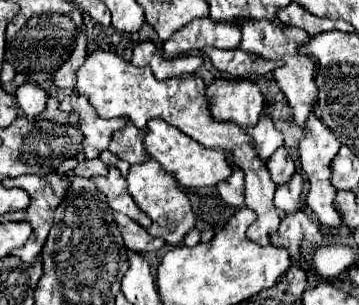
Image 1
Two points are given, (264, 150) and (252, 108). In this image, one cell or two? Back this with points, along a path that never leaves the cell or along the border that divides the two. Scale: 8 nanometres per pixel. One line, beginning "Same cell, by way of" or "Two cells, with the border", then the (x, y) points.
Two cells, with the border (246, 130), (249, 129), (249, 127), (256, 126), (258, 120), (260, 119), (260, 116), (262, 116), (262, 114), (267, 111)

